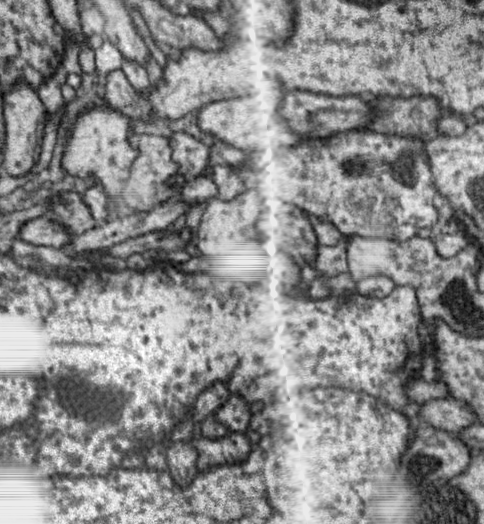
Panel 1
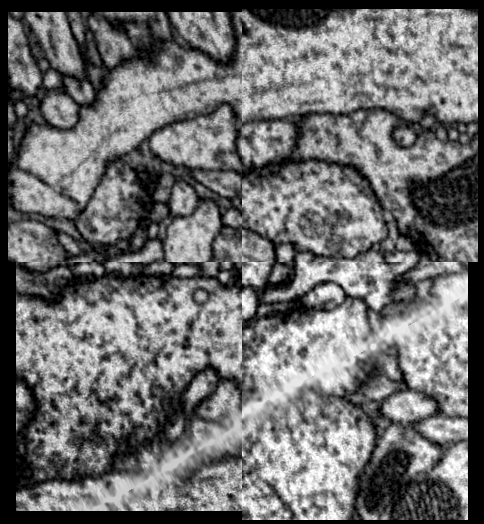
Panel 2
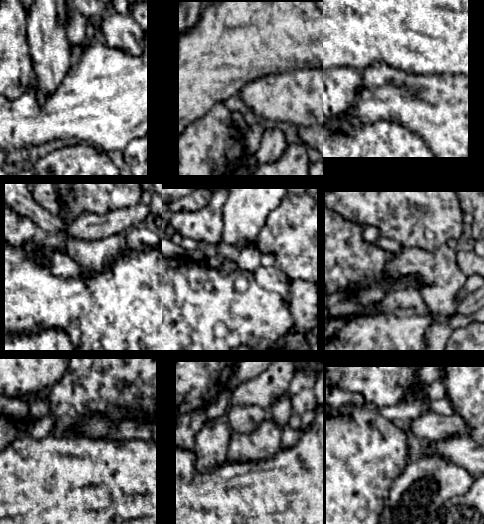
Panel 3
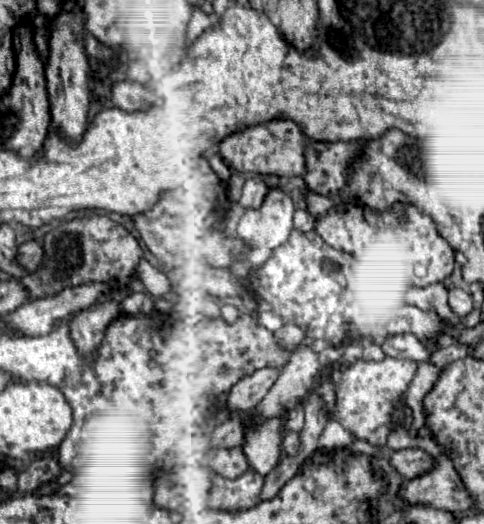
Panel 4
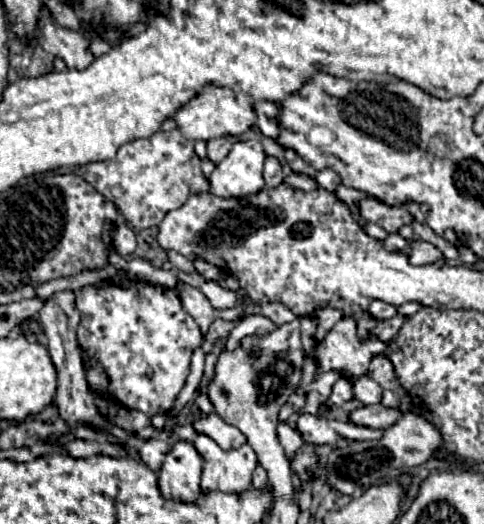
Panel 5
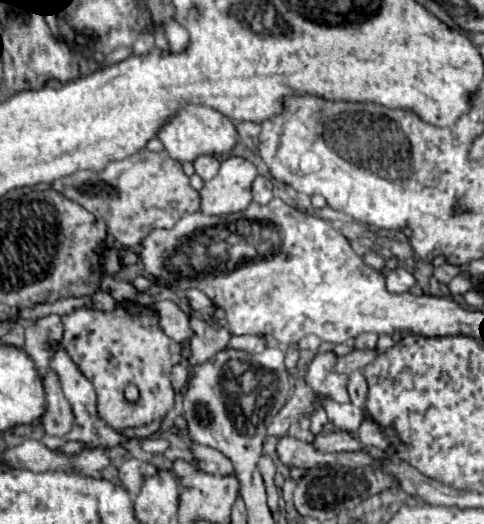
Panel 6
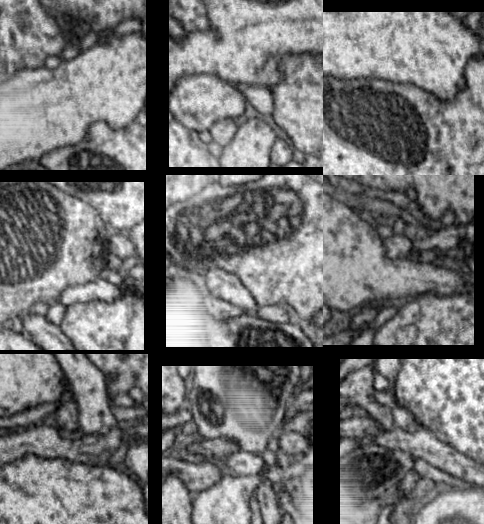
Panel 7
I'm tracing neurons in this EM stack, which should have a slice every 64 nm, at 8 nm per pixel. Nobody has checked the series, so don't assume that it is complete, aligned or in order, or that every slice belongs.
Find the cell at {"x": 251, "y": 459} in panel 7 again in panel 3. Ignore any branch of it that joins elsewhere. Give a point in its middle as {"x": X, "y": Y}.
{"x": 241, "y": 417}

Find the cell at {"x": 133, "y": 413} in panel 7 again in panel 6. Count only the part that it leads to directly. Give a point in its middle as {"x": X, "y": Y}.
{"x": 145, "y": 432}

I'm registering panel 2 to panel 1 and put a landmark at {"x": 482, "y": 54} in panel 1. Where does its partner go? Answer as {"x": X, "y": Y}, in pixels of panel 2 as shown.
{"x": 420, "y": 65}

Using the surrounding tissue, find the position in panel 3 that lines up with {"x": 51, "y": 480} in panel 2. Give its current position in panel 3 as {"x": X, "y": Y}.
{"x": 67, "y": 439}

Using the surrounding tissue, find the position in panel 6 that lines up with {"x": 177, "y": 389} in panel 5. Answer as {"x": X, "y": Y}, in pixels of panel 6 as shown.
{"x": 158, "y": 409}

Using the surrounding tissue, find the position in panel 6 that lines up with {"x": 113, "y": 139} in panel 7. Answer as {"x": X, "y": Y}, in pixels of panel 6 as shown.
{"x": 118, "y": 163}

